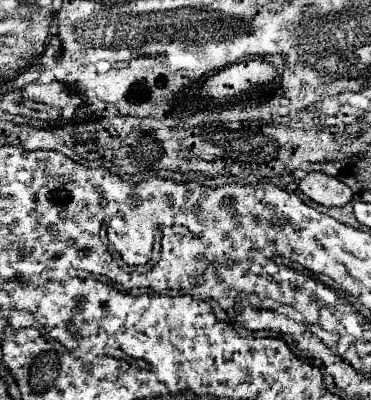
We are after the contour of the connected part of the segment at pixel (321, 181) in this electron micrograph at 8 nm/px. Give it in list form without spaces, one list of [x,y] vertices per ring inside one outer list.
[[[323,172],[307,174],[301,180],[301,190],[321,206],[345,206],[353,200],[353,192],[347,184]]]

